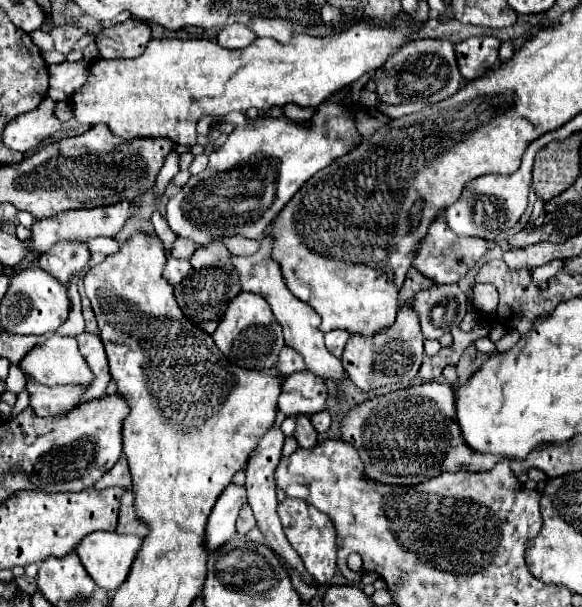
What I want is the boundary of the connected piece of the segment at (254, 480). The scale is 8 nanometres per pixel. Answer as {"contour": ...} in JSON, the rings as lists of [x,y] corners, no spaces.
{"contour":[[[272,427],[258,443],[258,447],[252,451],[250,459],[248,459],[248,471],[246,471],[246,489],[248,489],[248,503],[254,511],[254,517],[256,517],[256,523],[260,527],[260,531],[268,537],[270,541],[270,547],[280,553],[302,577],[304,581],[312,583],[312,579],[308,577],[308,573],[304,571],[304,565],[300,561],[300,557],[292,551],[292,547],[288,547],[288,541],[284,537],[284,531],[282,531],[282,525],[280,525],[280,517],[276,515],[276,479],[274,479],[274,471],[276,471],[276,465],[280,463],[280,451],[282,451],[282,445],[284,445],[284,433],[280,431],[280,427]]]}

